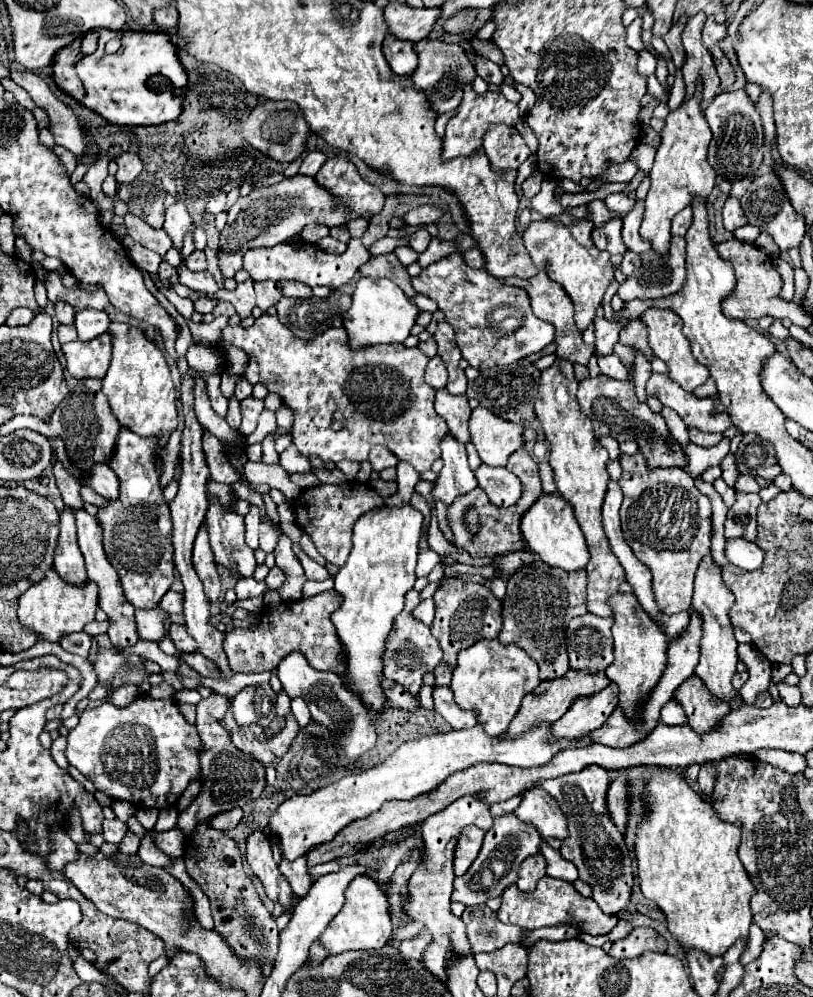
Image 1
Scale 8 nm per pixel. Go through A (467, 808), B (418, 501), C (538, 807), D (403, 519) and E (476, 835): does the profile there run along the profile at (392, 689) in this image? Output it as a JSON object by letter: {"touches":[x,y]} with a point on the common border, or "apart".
{"A":"apart","B":"apart","C":"apart","D":{"touches":[383,692]},"E":"apart"}

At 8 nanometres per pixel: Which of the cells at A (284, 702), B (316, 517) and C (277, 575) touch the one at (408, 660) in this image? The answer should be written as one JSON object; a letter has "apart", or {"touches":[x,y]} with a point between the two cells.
{"A":"apart","B":"apart","C":"apart"}

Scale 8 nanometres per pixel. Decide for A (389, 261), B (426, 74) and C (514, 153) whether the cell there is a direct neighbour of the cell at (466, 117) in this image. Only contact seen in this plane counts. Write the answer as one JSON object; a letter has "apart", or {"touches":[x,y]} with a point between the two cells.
{"A":"apart","B":{"touches":[463,94]},"C":{"touches":[491,126]}}

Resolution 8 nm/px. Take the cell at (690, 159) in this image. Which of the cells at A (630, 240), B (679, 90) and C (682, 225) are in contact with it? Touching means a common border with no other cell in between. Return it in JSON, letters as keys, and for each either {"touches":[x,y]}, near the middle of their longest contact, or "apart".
{"A":{"touches":[640,225]},"B":{"touches":[678,105]},"C":{"touches":[674,216]}}

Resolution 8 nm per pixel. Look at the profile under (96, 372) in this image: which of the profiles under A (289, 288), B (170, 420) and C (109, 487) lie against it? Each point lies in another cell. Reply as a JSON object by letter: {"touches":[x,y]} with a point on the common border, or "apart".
{"A":"apart","B":{"touches":[111,353]},"C":"apart"}

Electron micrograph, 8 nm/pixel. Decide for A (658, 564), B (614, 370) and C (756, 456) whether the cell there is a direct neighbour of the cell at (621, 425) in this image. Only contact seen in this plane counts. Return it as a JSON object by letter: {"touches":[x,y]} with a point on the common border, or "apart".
{"A":{"touches":[658,468]},"B":{"touches":[614,378]},"C":"apart"}

